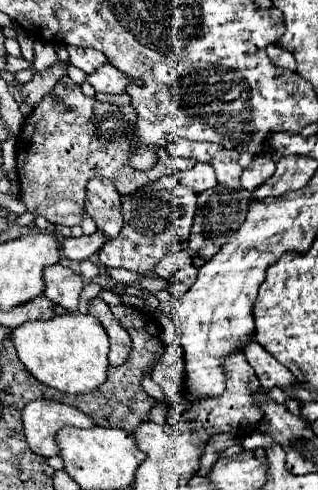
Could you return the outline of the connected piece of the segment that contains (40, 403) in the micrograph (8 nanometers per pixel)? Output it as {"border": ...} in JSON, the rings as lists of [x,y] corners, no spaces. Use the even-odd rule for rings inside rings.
{"border":[[[33,400],[23,408],[23,430],[27,444],[35,454],[45,458],[57,456],[59,446],[55,442],[55,434],[63,426],[79,426],[93,428],[93,416],[87,416],[79,408],[67,406],[57,400]]]}

